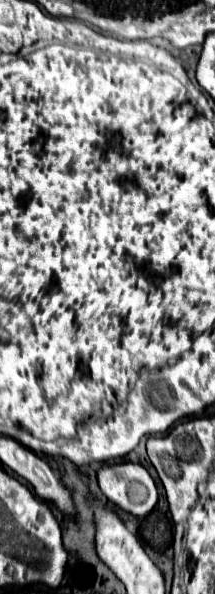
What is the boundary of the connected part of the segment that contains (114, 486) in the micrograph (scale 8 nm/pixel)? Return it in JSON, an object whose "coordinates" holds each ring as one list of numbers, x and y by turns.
{"coordinates":[[139,463,103,465,97,473,103,495,131,515,147,515,157,505,157,487]]}

